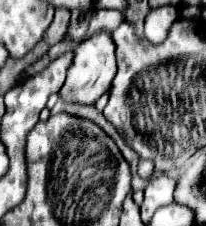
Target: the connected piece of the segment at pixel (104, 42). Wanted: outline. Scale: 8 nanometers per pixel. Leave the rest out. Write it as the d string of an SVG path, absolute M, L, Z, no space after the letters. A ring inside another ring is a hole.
M100 30L96 34L92 34L88 40L84 40L76 52L74 52L74 60L68 68L68 76L66 82L60 90L60 94L64 96L64 100L72 100L72 102L80 102L80 104L94 104L112 84L114 76L116 76L116 56L114 56L114 44L112 44L112 34L108 30Z

